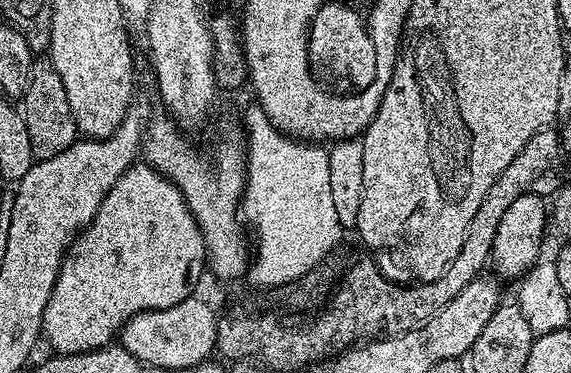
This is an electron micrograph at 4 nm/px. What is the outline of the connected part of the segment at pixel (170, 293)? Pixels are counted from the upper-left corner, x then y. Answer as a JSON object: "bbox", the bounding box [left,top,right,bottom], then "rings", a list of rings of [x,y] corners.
{"bbox":[42,160,207,355],"rings":[[[139,160],[127,168],[124,172],[124,176],[120,176],[120,180],[116,180],[116,184],[112,184],[108,196],[104,196],[104,200],[100,204],[96,216],[87,224],[86,229],[74,239],[74,243],[72,243],[70,249],[67,250],[65,258],[62,259],[62,267],[56,276],[56,284],[52,288],[52,294],[48,296],[48,306],[44,308],[44,316],[42,317],[44,342],[47,342],[47,344],[54,349],[51,351],[53,351],[55,355],[83,354],[89,350],[98,350],[102,346],[109,346],[119,337],[122,327],[125,326],[127,320],[132,316],[144,310],[170,308],[172,304],[178,304],[180,300],[191,297],[191,295],[195,293],[194,285],[201,280],[202,270],[204,274],[207,266],[204,236],[200,232],[200,228],[196,224],[196,220],[184,200],[180,188],[176,188],[176,184],[172,184],[167,180],[167,178],[164,177],[159,170],[154,169],[149,162]]]}

